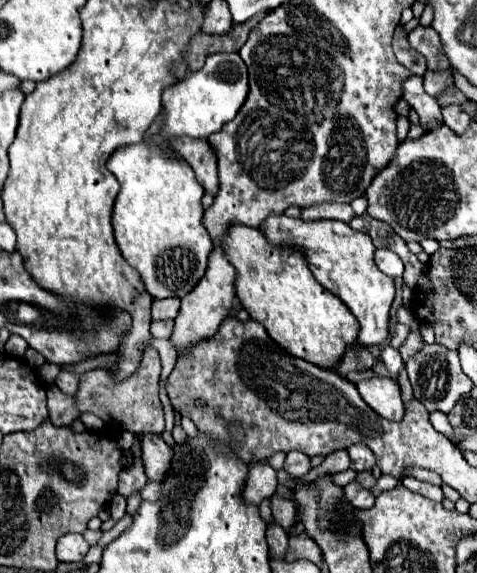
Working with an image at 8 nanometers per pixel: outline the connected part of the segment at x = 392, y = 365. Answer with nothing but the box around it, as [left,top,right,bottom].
[381,346,405,378]

